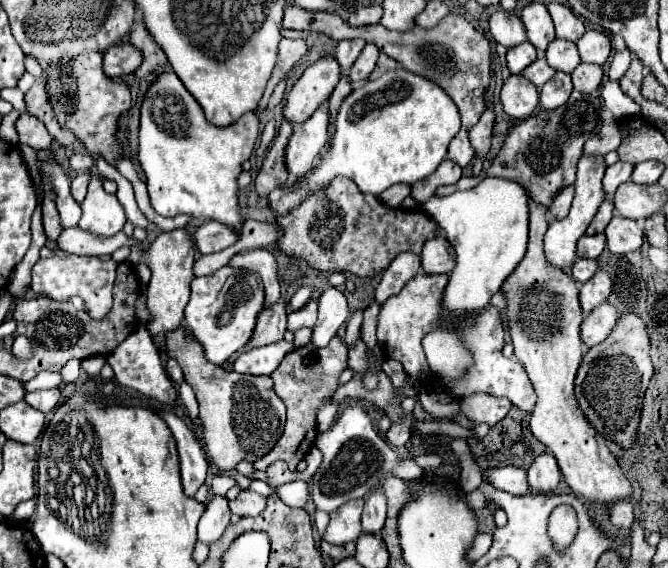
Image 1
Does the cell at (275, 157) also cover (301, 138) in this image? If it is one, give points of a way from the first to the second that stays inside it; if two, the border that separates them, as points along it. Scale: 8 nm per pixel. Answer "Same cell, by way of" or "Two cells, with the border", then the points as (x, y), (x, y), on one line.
Two cells, with the border (288, 183), (289, 171), (287, 170), (286, 165), (285, 150), (287, 149), (289, 138), (291, 137), (291, 134), (294, 130), (294, 123)

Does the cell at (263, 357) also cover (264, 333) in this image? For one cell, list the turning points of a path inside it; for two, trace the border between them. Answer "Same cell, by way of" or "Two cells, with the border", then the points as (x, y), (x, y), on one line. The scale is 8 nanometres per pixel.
Two cells, with the border (233, 371), (234, 361), (242, 353), (284, 340)

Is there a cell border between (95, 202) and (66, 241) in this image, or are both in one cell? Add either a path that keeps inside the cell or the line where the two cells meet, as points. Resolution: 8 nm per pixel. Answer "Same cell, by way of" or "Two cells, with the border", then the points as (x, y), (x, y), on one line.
Two cells, with the border (78, 225), (83, 230), (94, 232), (96, 235), (106, 237), (114, 236), (115, 234), (117, 234), (117, 232), (123, 231)

